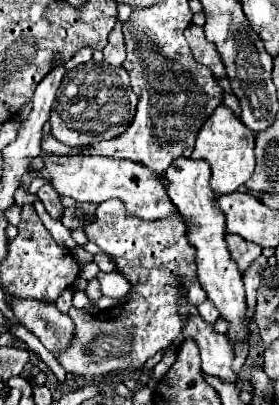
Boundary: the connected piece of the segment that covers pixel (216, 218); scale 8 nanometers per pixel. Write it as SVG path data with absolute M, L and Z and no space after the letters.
M179 157L179 161L175 161L171 169L167 169L167 181L171 181L171 185L167 187L167 193L171 203L183 215L183 221L187 227L187 241L197 251L195 263L197 263L197 275L199 275L201 287L205 289L207 297L215 303L219 313L229 321L231 327L227 337L231 341L239 341L239 337L247 337L247 327L243 325L245 291L243 291L241 273L235 261L231 259L229 247L225 243L225 215L215 205L217 195L211 191L209 179L211 179L211 169L205 161Z

